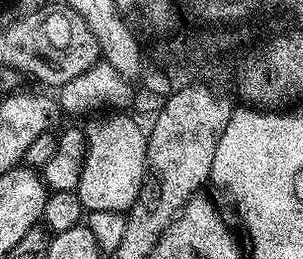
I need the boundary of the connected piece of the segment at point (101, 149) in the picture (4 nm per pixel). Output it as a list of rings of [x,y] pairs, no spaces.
[[[115,111],[110,115],[96,116],[85,125],[87,150],[77,190],[84,210],[126,211],[141,191],[143,177],[147,173],[148,134],[144,127],[142,129],[126,115],[126,112]]]

